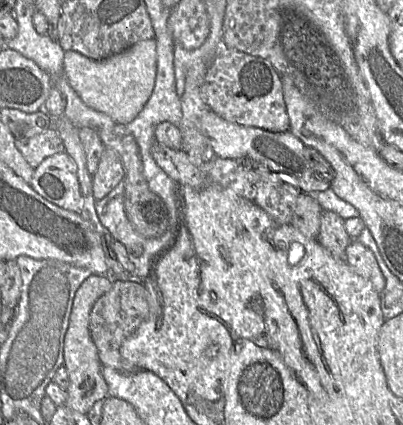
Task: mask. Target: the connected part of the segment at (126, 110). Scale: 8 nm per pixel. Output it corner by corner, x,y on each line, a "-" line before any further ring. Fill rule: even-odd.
155,38
139,41
127,50
102,60
66,51
63,74
69,85
90,108
108,115
117,124
128,124
144,108
156,80
157,43

